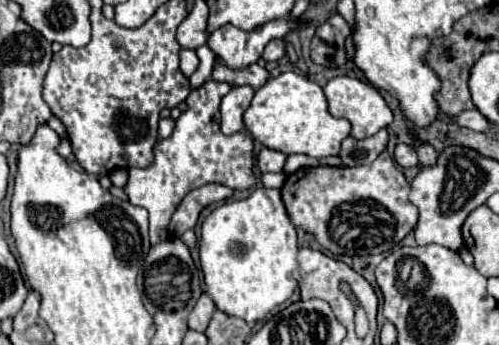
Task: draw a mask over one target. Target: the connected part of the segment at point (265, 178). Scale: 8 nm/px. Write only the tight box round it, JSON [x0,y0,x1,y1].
[260,173,284,189]

